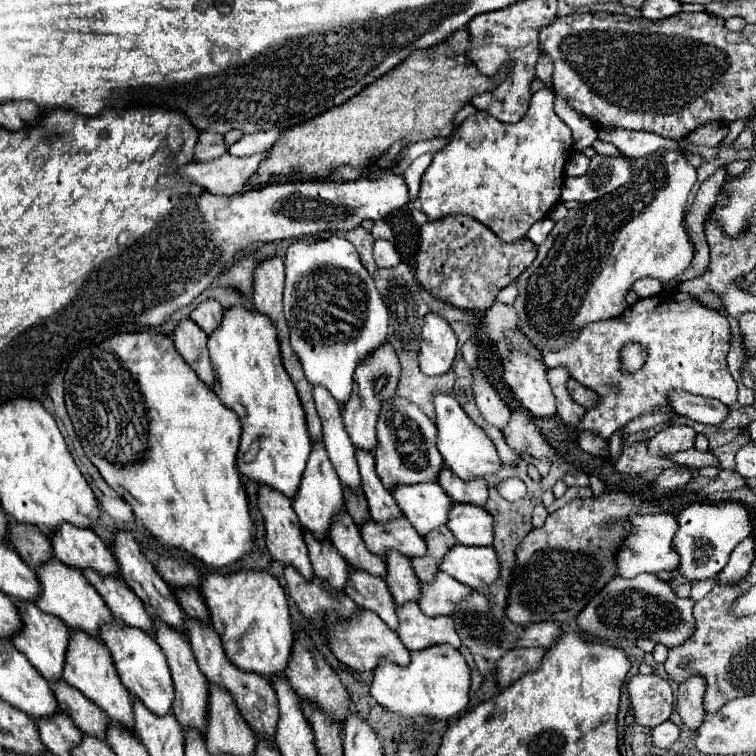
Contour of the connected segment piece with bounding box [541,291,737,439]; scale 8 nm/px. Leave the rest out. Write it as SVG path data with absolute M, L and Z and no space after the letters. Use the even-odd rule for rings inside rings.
M663 291L659 295L639 299L615 319L589 323L563 349L541 351L541 359L547 367L567 365L573 379L603 397L597 407L583 415L577 427L581 431L591 431L603 439L609 439L611 433L623 427L627 421L651 411L657 405L667 407L667 393L671 389L713 397L725 405L735 403L737 383L725 365L729 339L731 333L725 315L721 317L717 311L699 305L697 299L687 293ZM629 341L643 343L649 351L645 367L635 375L625 375L619 361L619 351Z

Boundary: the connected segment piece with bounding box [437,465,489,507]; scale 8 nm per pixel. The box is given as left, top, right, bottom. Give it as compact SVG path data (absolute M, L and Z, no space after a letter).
M443 465L439 475L437 475L437 483L443 487L443 491L457 503L469 503L469 505L485 505L487 501L487 483L485 479L477 477L471 481L461 481L459 477L453 477L453 471Z

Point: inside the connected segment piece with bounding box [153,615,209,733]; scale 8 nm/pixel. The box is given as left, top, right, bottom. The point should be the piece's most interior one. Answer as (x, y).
(190, 704)

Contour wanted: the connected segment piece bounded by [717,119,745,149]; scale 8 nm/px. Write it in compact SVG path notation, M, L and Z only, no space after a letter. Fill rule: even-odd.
M745 119L737 120L729 124L729 132L725 139L717 146L717 149L722 145L730 145L741 133L745 127Z

